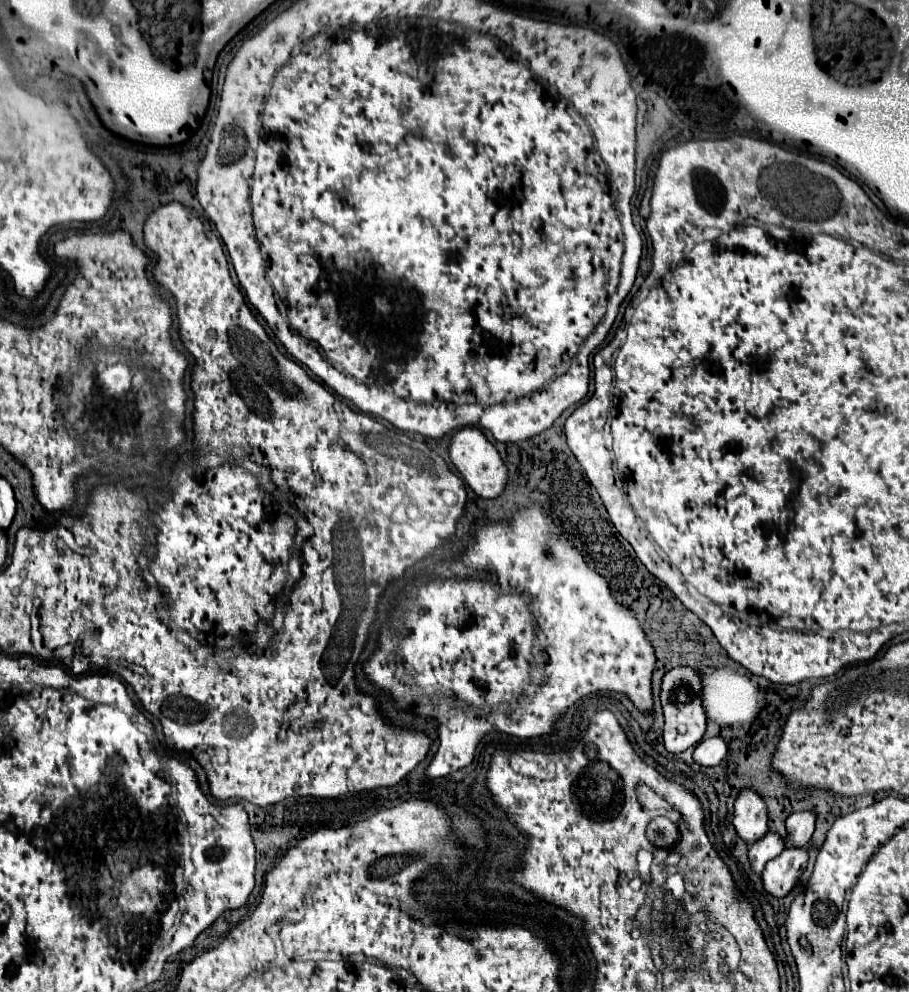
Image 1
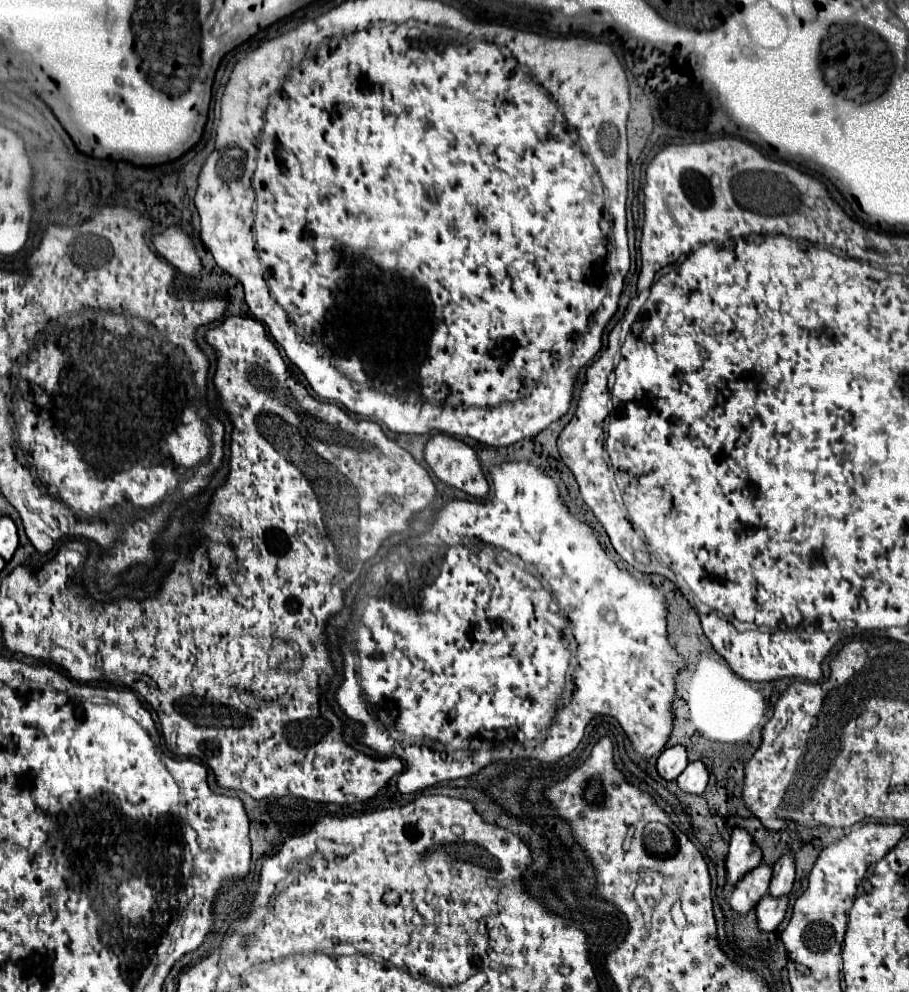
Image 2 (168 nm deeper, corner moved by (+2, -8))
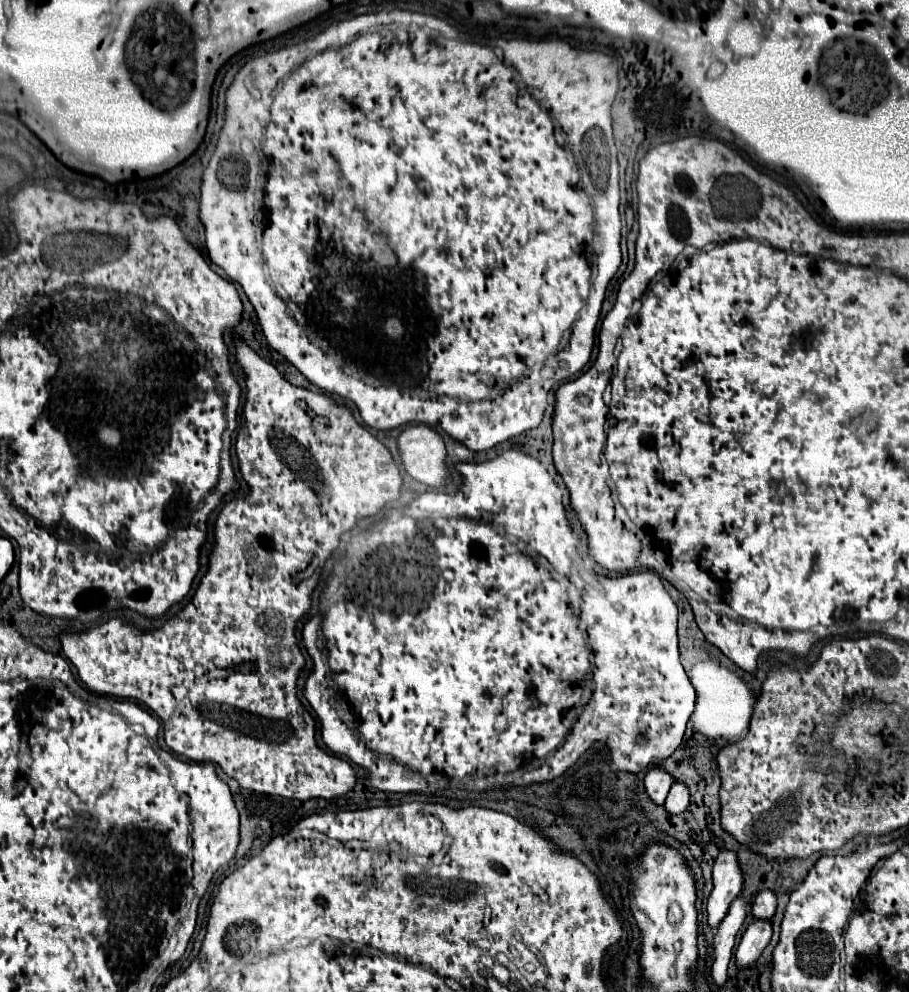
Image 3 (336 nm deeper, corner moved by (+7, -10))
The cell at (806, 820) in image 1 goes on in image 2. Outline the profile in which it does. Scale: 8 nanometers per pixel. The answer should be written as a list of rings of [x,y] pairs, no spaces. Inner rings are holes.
[[[787,852],[775,866],[773,866],[773,878],[769,886],[769,894],[779,898],[791,892],[795,878],[795,860],[791,858],[791,852]]]

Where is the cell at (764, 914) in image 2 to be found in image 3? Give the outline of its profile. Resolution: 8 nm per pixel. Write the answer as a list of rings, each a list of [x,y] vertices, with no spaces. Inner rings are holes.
[[[752,920],[736,950],[738,968],[746,968],[746,966],[754,964],[758,960],[760,952],[770,942],[770,938],[772,938],[772,922],[770,920]]]

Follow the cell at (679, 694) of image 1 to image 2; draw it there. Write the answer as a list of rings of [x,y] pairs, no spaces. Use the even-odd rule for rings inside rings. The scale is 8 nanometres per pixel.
[[[673,746],[669,750],[663,750],[657,758],[657,772],[667,782],[677,780],[677,776],[687,766],[687,750],[683,746]]]

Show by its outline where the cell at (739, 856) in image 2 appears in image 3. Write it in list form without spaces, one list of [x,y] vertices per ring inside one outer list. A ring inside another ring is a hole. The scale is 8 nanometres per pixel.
[[[722,850],[714,862],[714,888],[708,898],[708,924],[716,928],[726,916],[732,900],[742,892],[744,874],[734,850]]]

